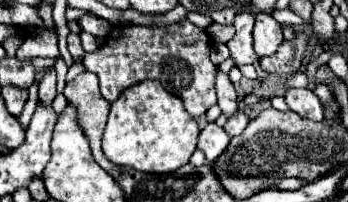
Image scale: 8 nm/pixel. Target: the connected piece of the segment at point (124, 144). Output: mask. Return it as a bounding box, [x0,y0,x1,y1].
[102,80,198,174]

